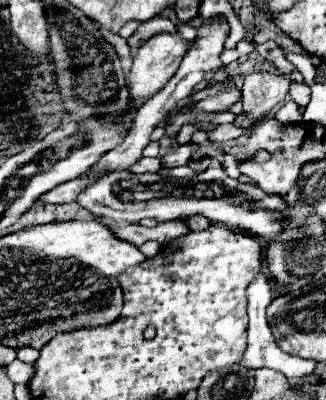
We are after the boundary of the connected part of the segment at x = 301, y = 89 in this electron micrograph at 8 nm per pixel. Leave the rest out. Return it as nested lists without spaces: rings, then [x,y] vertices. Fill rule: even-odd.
[[[292,83],[290,85],[290,99],[300,105],[300,107],[306,107],[308,101],[310,101],[310,87],[306,83]]]

